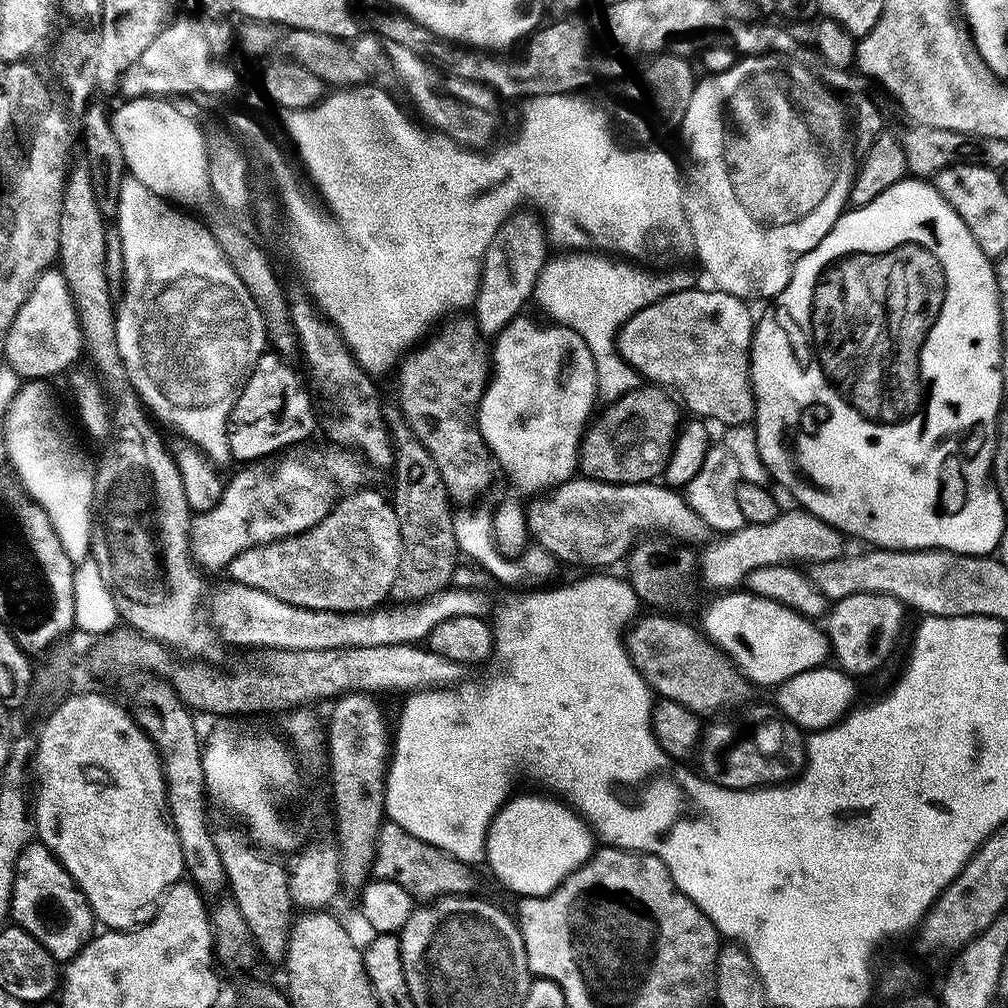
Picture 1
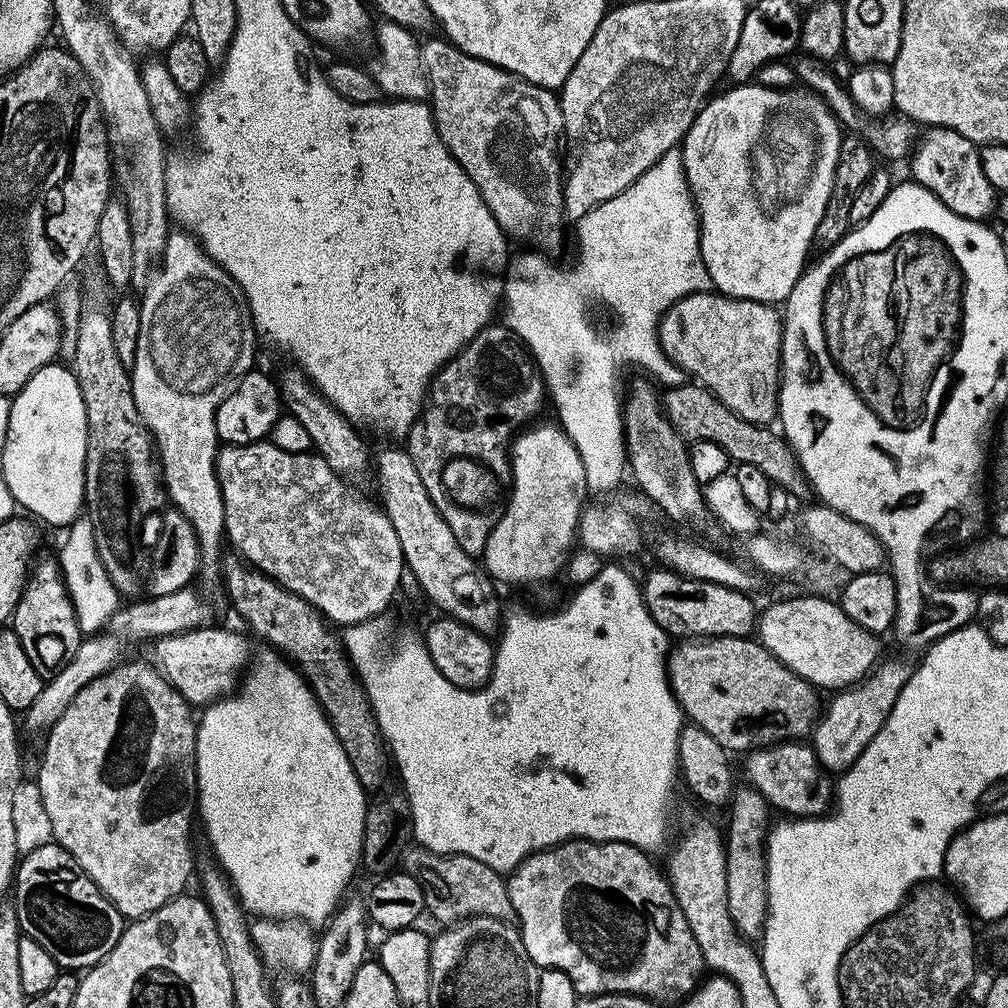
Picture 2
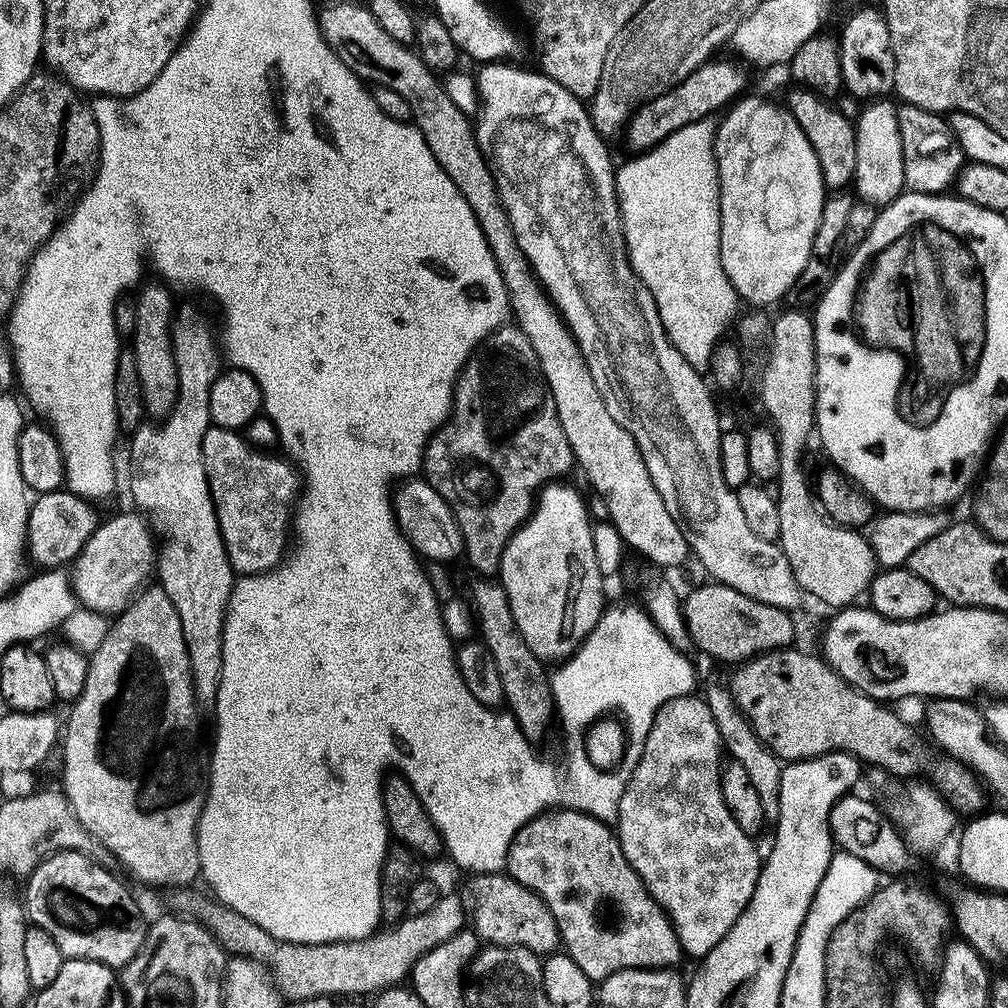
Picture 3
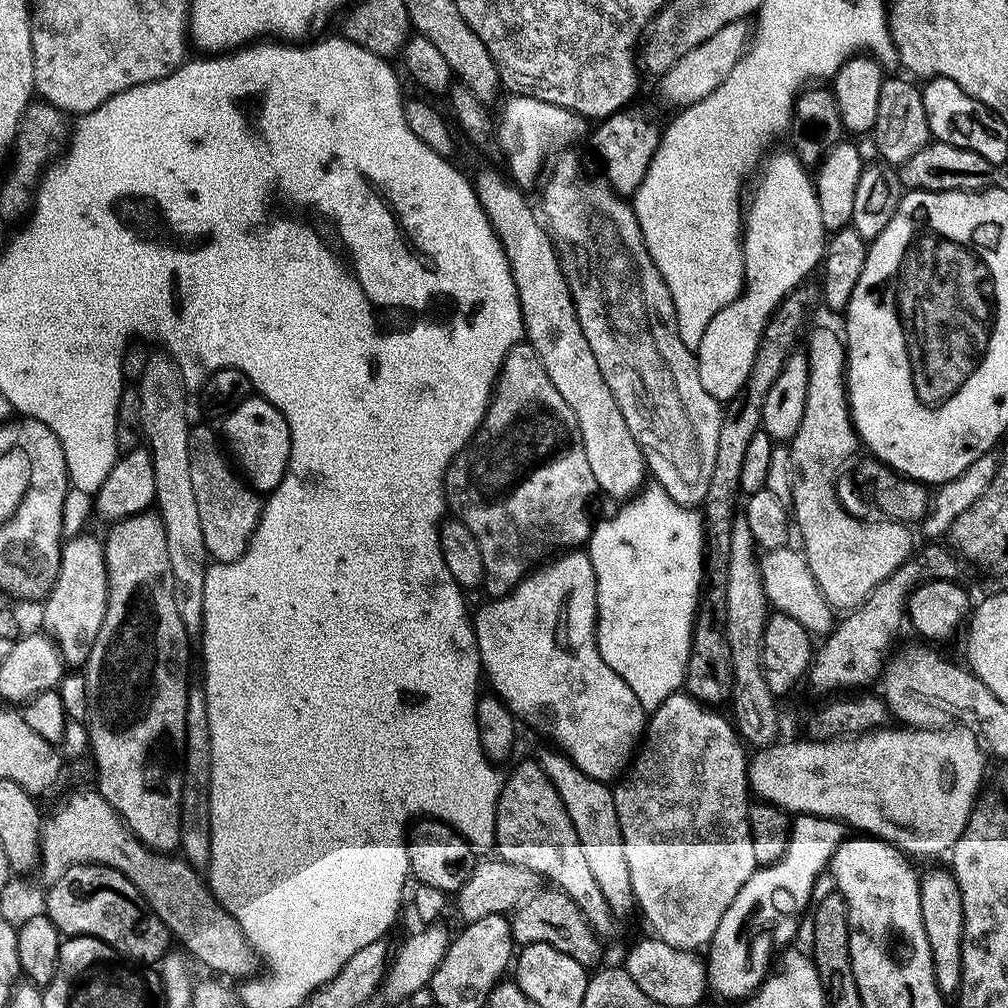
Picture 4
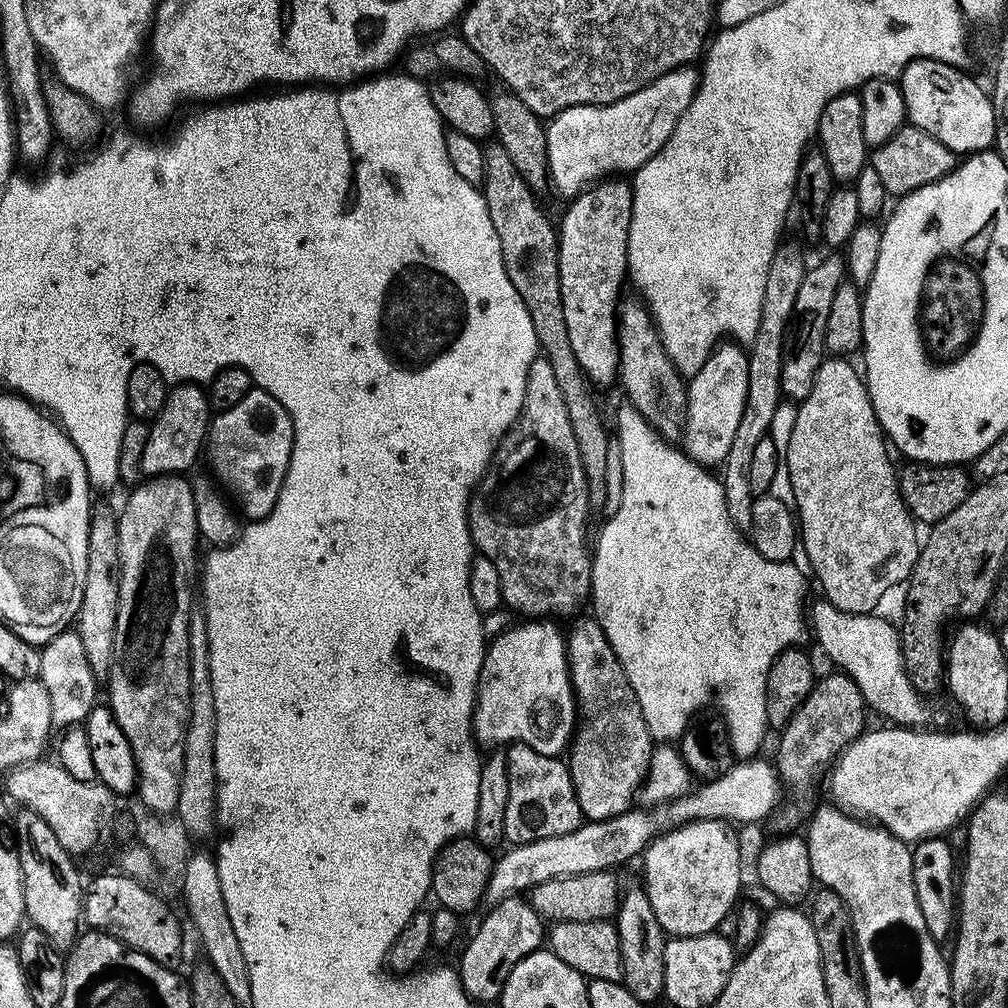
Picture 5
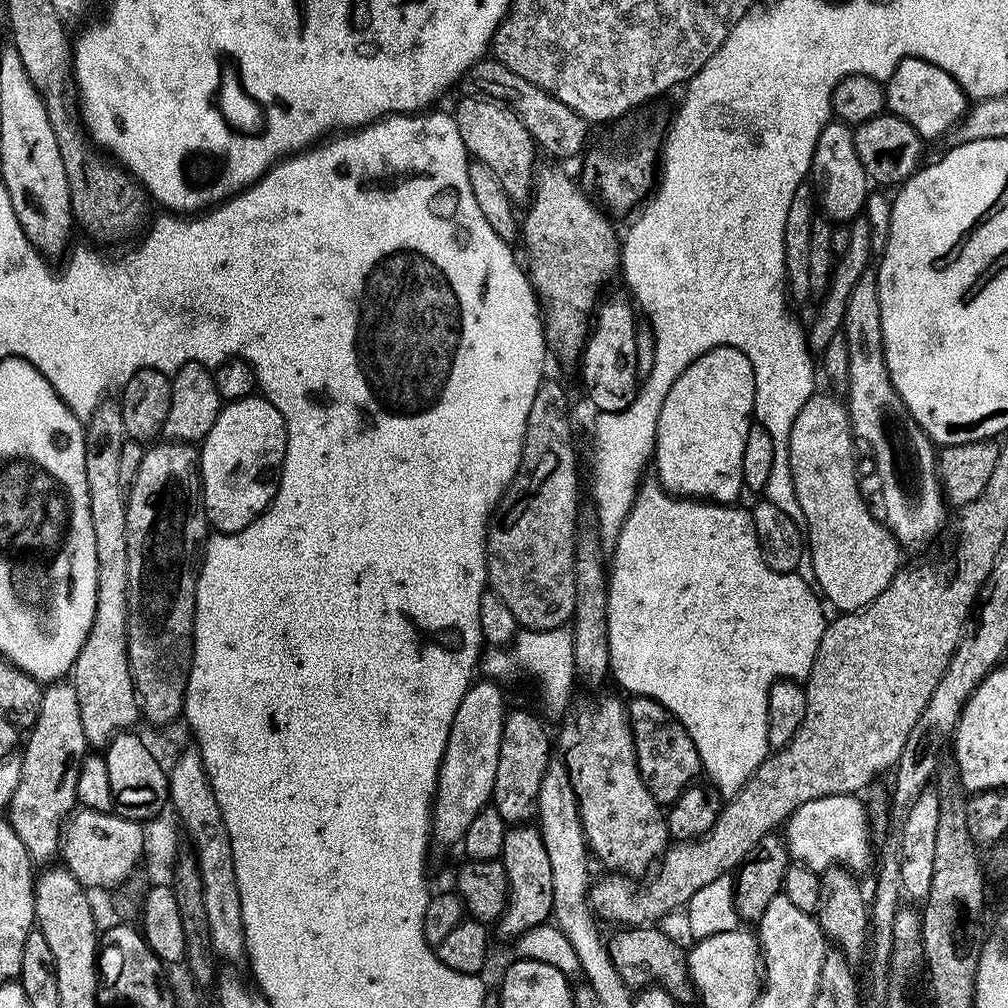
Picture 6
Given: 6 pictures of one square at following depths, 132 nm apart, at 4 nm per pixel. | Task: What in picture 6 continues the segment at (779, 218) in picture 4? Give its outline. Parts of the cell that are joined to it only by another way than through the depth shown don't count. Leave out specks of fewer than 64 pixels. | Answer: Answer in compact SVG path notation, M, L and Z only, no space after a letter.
M715 348L698 357L670 386L662 414L656 423L654 468L658 482L673 496L683 496L714 504L732 504L745 491L742 478L742 450L746 450L746 434L754 423L756 379L750 358L737 348Z

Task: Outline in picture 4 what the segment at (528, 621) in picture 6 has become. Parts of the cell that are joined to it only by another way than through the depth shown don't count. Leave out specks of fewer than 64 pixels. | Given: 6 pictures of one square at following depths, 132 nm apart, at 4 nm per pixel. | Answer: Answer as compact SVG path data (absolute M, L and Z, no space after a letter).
M526 342L513 344L501 362L480 429L452 459L444 475L444 498L451 515L463 522L478 542L484 571L483 591L488 591L492 598L505 596L549 554L587 545L594 527L588 507L591 504L593 507L597 496L574 410L566 406L562 394L550 382L550 374L546 374L536 351Z

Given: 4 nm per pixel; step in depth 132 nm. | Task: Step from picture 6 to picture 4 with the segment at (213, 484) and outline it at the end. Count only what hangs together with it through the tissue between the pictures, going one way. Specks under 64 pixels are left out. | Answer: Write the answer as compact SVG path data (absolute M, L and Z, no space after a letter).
M252 394L230 415L223 417L222 424L227 451L232 456L236 455L243 479L260 494L274 491L282 482L290 462L290 426L286 418L282 418L280 411L269 400L259 394Z

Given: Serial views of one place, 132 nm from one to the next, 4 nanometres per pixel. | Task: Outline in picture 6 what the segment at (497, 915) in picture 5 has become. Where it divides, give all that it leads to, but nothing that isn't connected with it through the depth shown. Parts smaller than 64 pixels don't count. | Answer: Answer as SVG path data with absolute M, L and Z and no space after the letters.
M525 822L508 828L500 856L504 865L504 876L508 879L508 894L498 927L502 935L515 938L534 926L549 923L552 916L554 878L550 870L550 854L546 854L539 827Z

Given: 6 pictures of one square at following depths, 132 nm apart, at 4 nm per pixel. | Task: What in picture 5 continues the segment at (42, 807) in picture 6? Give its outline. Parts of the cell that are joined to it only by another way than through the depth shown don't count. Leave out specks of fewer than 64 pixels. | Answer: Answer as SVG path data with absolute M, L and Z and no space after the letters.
M75 630L59 632L49 644L40 648L40 675L50 696L52 719L60 726L76 726L87 720L96 700L98 678L92 672L86 658L86 649L82 647L82 638Z

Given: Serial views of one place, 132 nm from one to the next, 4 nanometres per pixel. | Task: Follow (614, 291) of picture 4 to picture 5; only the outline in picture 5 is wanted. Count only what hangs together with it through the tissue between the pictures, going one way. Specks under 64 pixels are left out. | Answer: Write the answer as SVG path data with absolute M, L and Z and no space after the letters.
M625 303L618 312L618 339L620 341L619 387L624 387L627 403L632 404L651 422L652 427L669 442L681 439L684 411L688 408L688 390L685 377L670 362L660 341L660 333L652 323L652 313L643 303Z

